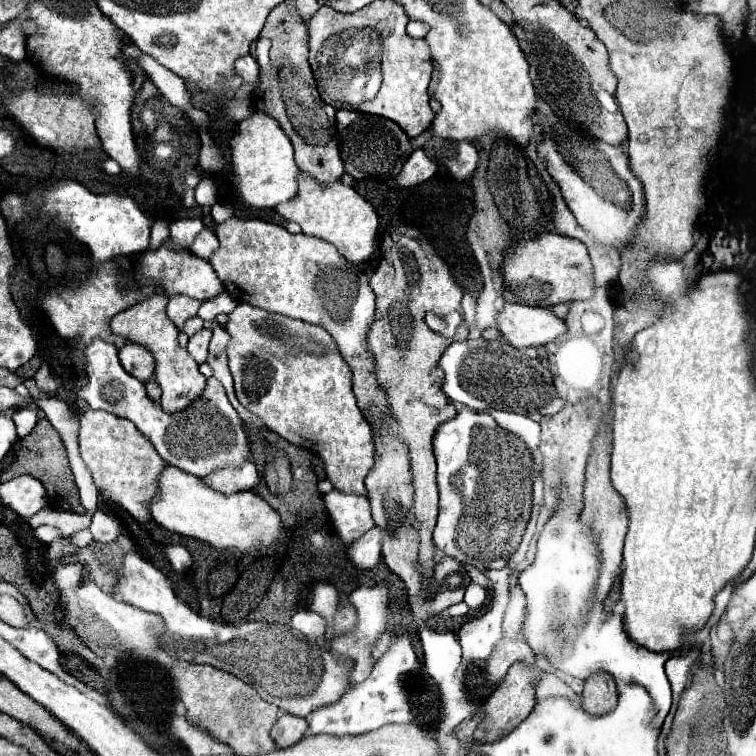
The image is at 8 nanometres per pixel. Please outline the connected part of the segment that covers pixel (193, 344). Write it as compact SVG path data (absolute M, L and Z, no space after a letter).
M201 330L195 336L189 338L189 354L195 358L197 364L203 364L207 360L207 348L209 348L209 340L211 340L211 330Z

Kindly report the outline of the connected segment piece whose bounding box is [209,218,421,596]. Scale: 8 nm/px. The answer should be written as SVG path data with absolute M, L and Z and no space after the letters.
M229 218L217 224L215 234L221 246L209 262L225 284L225 290L237 302L323 326L335 338L343 360L351 366L353 392L375 436L375 466L367 474L365 486L373 518L377 526L383 526L389 534L383 540L383 560L405 582L409 594L417 594L421 574L417 572L417 532L409 524L413 504L411 466L407 446L395 436L397 424L387 408L385 392L377 384L373 356L367 352L367 330L375 320L375 294L369 288L369 278L359 266L347 262L327 240L291 234L279 224Z

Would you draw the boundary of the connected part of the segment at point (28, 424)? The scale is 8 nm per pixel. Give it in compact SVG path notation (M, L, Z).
M33 404L29 408L19 408L15 414L13 414L13 420L15 420L15 426L17 426L17 434L23 438L27 434L31 434L31 430L35 428L39 416L37 416L39 408Z

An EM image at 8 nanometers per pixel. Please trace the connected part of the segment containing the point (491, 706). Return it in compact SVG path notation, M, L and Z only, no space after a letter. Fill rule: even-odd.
M515 662L505 680L499 684L499 688L489 696L489 700L485 702L483 706L483 712L481 712L481 718L473 718L465 724L459 726L459 734L465 742L473 742L473 740L479 740L479 742L491 742L491 740L497 740L501 738L507 728L513 730L517 724L521 724L529 712L533 710L535 706L535 680L537 676L541 674L539 668L535 668L533 664L525 664L525 662Z

